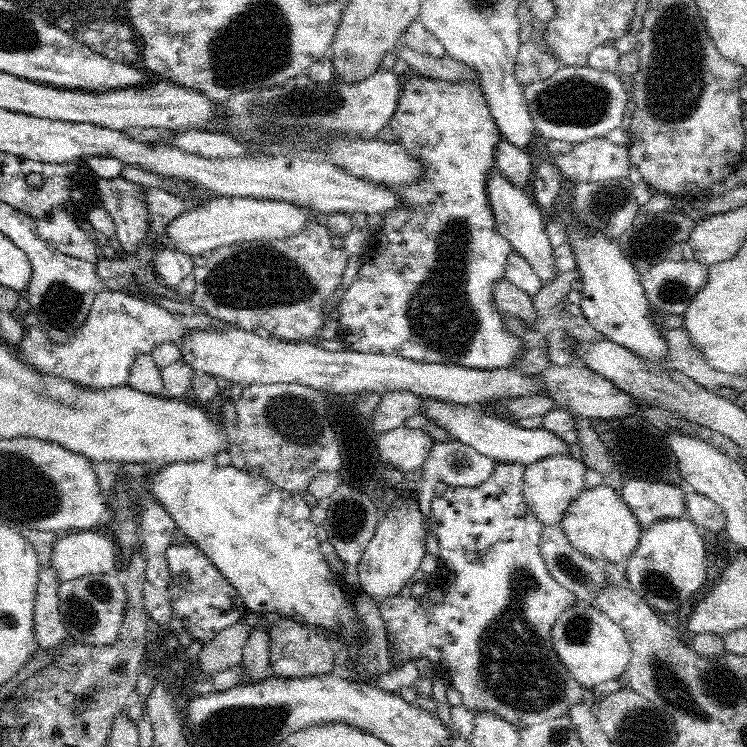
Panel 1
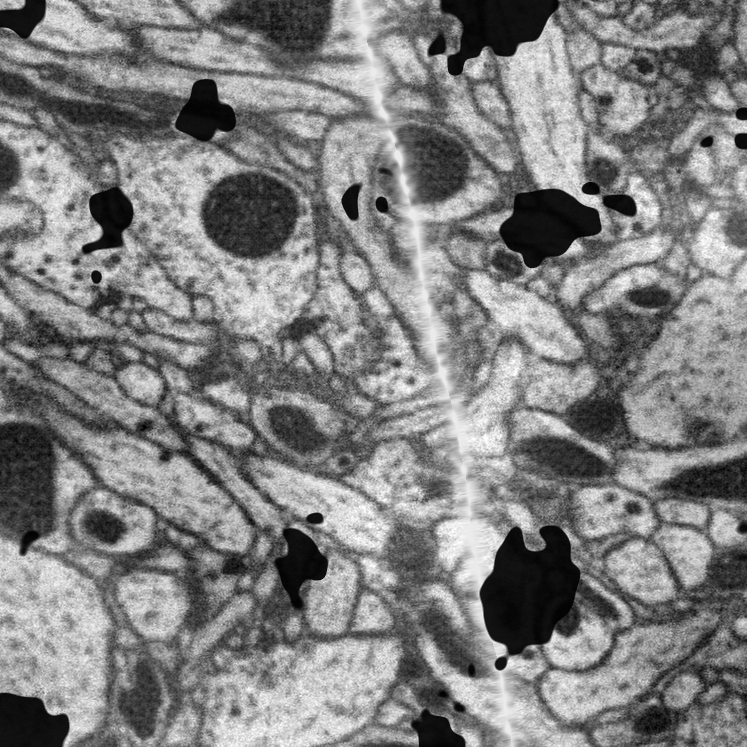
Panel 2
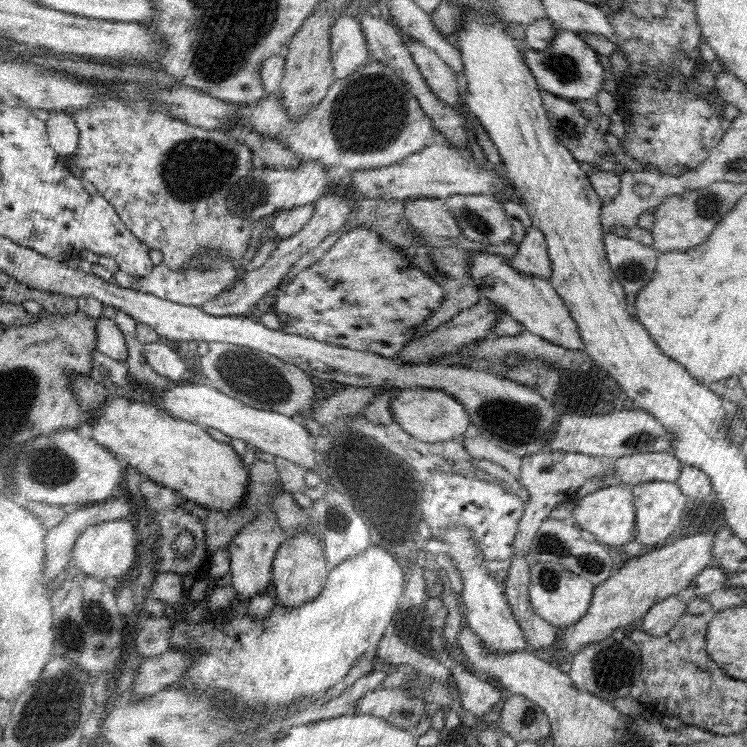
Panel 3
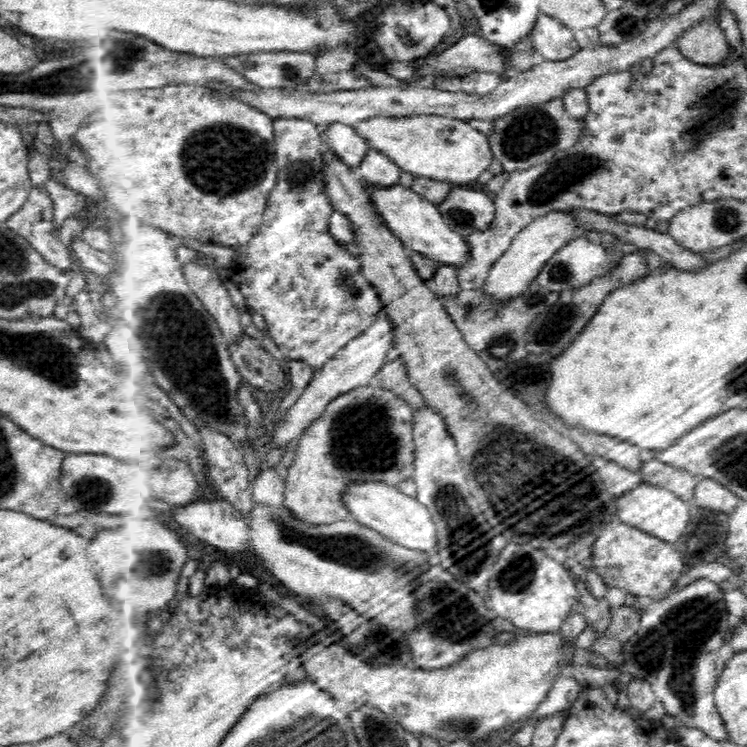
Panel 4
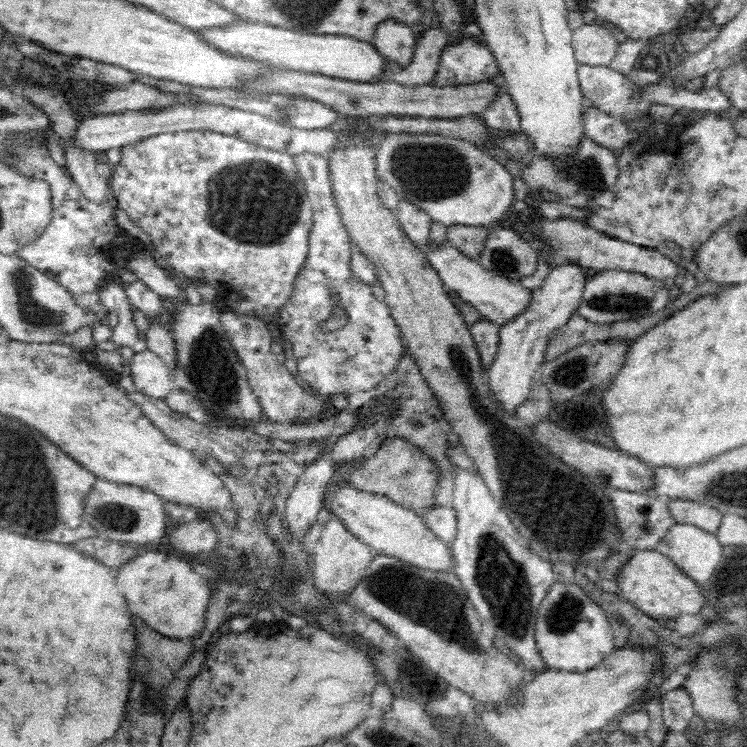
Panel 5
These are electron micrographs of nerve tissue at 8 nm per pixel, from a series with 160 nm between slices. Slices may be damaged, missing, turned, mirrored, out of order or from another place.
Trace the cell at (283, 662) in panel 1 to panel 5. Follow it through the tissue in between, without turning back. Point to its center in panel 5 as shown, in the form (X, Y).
(340, 561)

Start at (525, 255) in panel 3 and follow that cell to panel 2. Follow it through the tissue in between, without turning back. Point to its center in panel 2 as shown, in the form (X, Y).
(585, 275)

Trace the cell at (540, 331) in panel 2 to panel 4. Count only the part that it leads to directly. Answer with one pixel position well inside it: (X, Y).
(419, 225)

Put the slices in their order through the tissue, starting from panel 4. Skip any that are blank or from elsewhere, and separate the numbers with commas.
4, 5, 2, 3, 1

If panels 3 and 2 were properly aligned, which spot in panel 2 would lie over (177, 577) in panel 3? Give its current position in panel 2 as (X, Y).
(208, 630)

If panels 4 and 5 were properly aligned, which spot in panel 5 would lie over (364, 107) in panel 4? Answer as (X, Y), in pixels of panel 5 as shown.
(397, 142)

